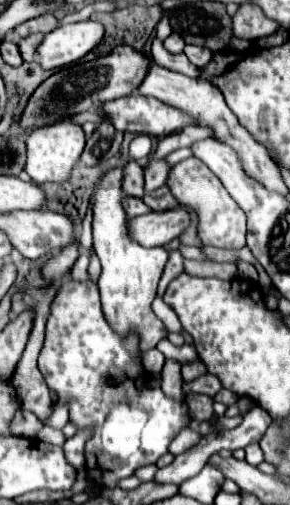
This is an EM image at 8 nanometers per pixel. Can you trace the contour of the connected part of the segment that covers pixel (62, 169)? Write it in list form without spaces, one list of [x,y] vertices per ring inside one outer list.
[[[60,122],[54,126],[32,130],[26,138],[26,150],[28,150],[28,160],[26,160],[26,168],[24,168],[26,174],[36,184],[70,180],[72,168],[76,166],[76,162],[84,150],[84,142],[86,142],[86,138],[84,138],[82,128],[72,122]]]

